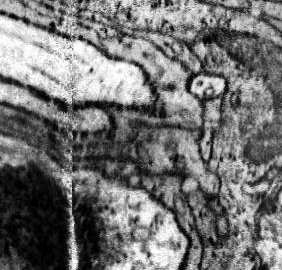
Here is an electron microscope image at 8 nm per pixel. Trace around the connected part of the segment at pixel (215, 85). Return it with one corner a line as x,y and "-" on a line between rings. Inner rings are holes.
198,73
192,77
192,83
188,85
190,91
198,99
210,99
210,97
222,97
226,93
226,79
220,75
210,73

